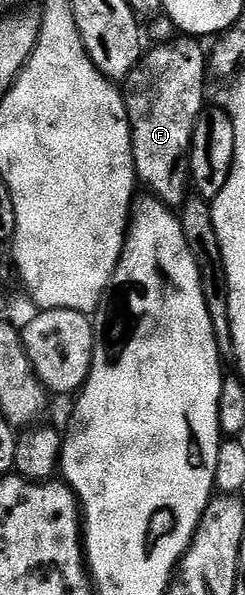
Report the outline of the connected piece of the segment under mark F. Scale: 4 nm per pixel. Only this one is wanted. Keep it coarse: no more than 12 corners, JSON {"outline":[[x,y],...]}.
{"outline":[[198,40],[144,52],[127,77],[135,176],[187,200],[209,57]]}

